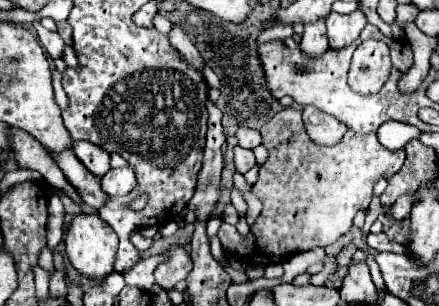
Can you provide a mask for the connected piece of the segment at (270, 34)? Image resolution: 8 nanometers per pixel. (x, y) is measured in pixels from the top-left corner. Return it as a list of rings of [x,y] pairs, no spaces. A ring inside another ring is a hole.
[[[278,24],[275,27],[265,30],[263,32],[264,33],[261,33],[257,38],[258,46],[274,40],[291,37],[294,34],[294,29],[292,25]]]

